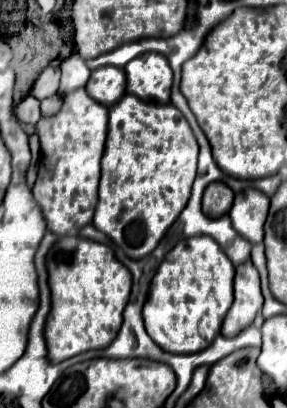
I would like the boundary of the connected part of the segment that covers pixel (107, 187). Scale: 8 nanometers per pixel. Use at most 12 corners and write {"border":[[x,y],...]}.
{"border":[[173,104],[109,108],[93,226],[133,260],[189,200],[199,148]]}

